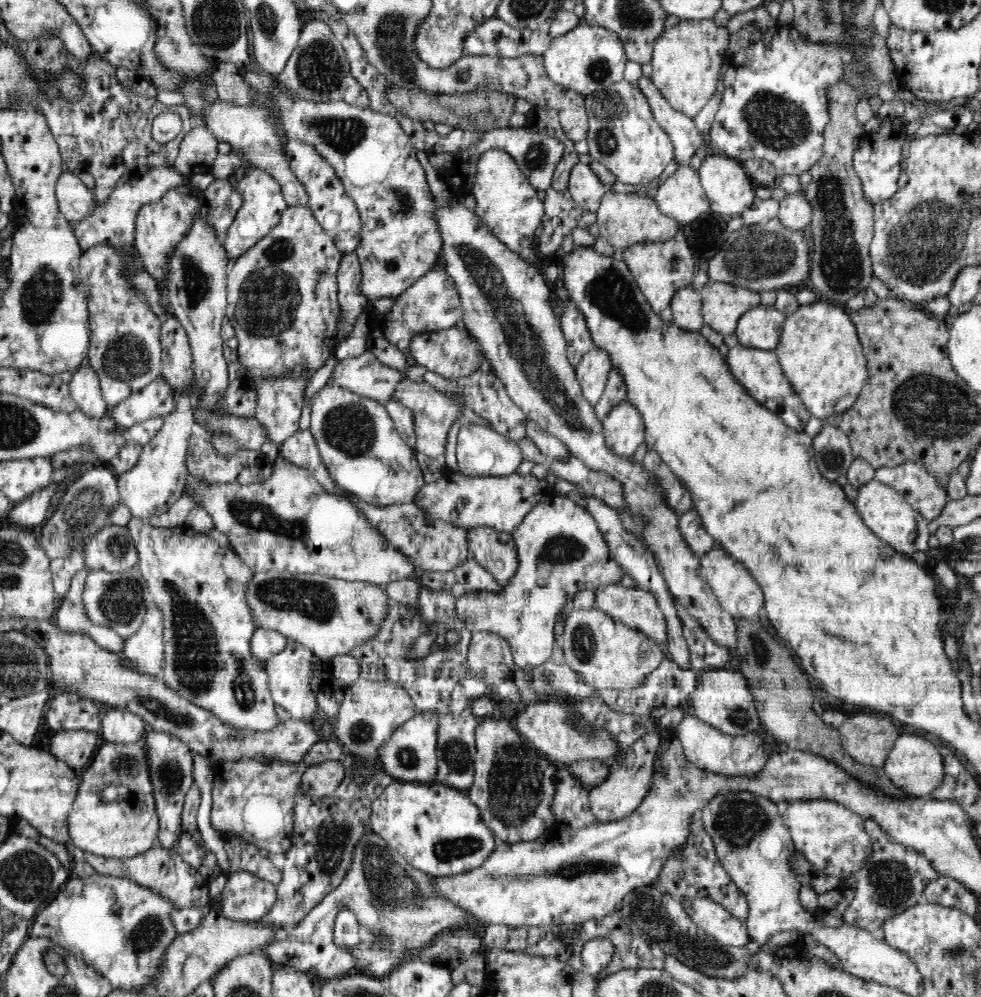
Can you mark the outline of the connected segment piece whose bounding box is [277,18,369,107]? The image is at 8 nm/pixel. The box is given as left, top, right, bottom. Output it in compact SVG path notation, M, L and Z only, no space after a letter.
M305 18L303 27L299 34L298 44L292 52L286 67L280 71L277 77L288 90L300 98L316 99L319 102L332 102L333 99L343 99L344 102L355 104L360 107L369 107L369 96L365 88L354 78L350 69L350 62L344 47L336 40L334 31L327 25L316 18Z

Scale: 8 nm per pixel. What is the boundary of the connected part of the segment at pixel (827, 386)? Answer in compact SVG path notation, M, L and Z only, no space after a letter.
M832 302L800 305L785 318L774 351L792 389L814 418L825 420L855 404L869 376L861 341L846 309Z

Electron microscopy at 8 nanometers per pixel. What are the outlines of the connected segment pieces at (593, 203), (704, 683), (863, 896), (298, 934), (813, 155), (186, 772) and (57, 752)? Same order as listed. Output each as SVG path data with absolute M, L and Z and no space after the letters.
M578 162L572 167L567 188L578 206L597 212L605 193L604 184L589 165Z
M714 669L700 672L697 688L690 694L688 702L692 714L723 734L743 737L747 733L758 733L762 730L755 699L749 689L747 678L740 670Z
M866 819L864 828L872 839L869 858L852 875L839 879L836 890L842 895L842 900L824 912L823 918L826 925L836 927L847 923L880 935L881 924L885 919L902 914L907 908L922 902L927 884L940 875L923 854L895 842L876 820Z
M363 830L361 838L353 848L352 862L349 863L348 867L344 881L303 918L302 924L288 930L288 933L285 933L278 942L272 942L272 944L264 946L262 950L258 950L258 952L265 954L268 959L271 959L275 967L292 966L296 970L304 972L316 970L324 979L342 978L344 975L357 973L356 957L352 956L348 950L342 950L333 942L335 918L339 910L344 908L354 912L361 928L368 926L374 931L386 931L388 936L398 938L405 949L430 946L432 940L440 932L450 932L450 930L458 930L458 928L478 930L480 931L479 936L482 937L484 925L478 920L468 921L468 917L464 917L463 911L452 909L452 905L445 904L445 900L441 900L433 890L434 878L421 873L420 870L413 869L412 865L409 865L408 861L397 850L390 848L374 830Z
M794 26L771 28L761 38L740 49L724 67L724 91L710 128L710 144L716 145L725 156L739 162L748 158L764 159L774 165L776 176L809 171L820 161L824 144L823 132L829 122L825 88L840 78L840 53L828 45L812 45L800 40Z
M148 729L143 738L146 761L148 761L149 779L159 817L158 845L174 850L178 836L182 834L181 815L188 789L195 785L193 777L193 753L182 740L165 734L164 731Z
M67 728L65 731L56 731L46 749L68 767L86 769L101 744L102 739L94 731Z

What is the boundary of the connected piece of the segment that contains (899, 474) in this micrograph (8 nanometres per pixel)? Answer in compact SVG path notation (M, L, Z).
M922 459L906 461L900 466L878 467L875 469L875 479L905 496L908 504L930 523L942 516L948 506L946 492L940 488L942 483Z

